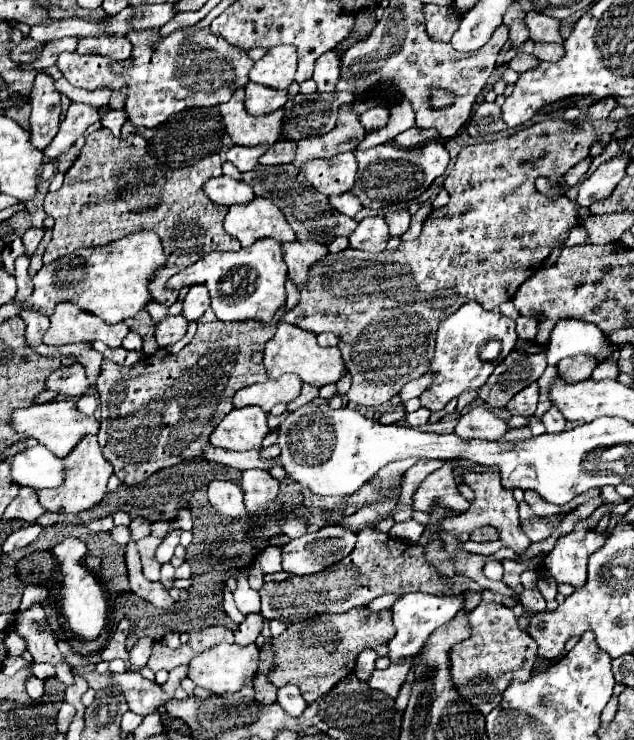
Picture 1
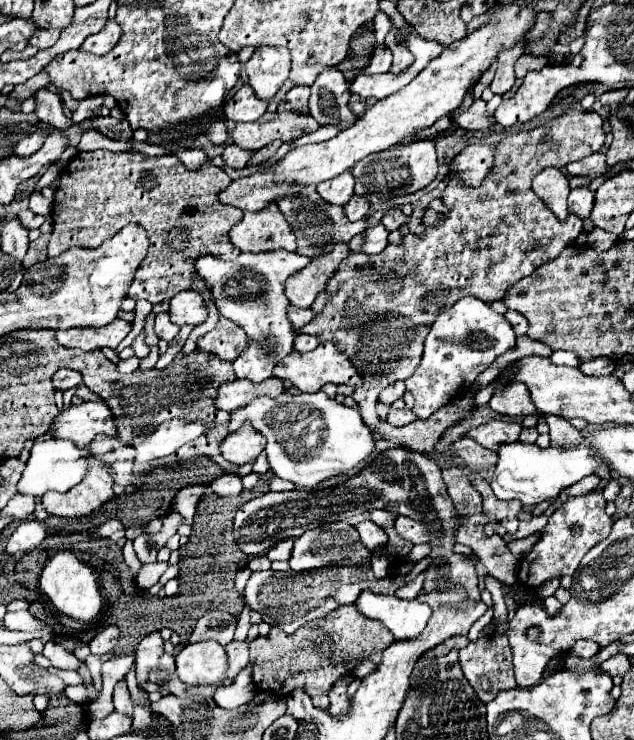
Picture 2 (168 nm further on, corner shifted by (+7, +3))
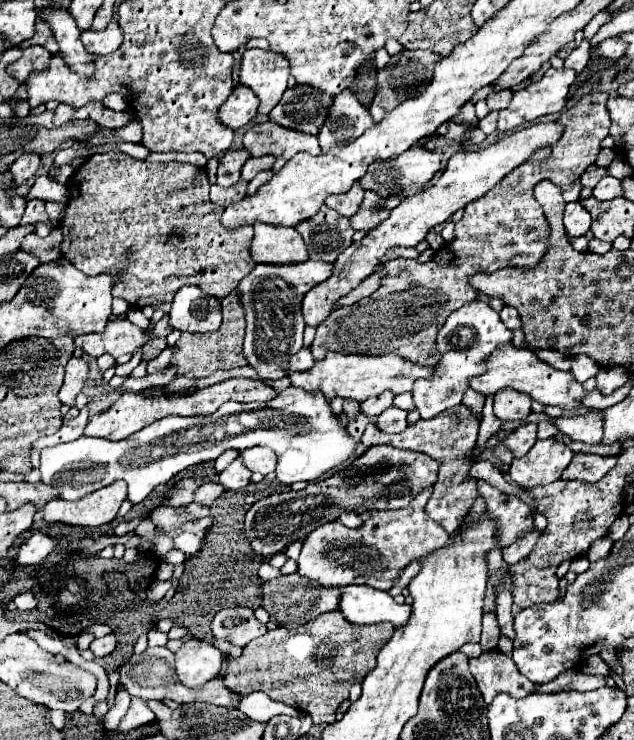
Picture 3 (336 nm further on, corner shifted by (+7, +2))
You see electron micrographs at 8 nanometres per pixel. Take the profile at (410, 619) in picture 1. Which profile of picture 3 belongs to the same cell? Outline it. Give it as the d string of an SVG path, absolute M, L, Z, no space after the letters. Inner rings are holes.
M346 586L340 610L354 624L390 622L396 628L404 626L412 616L408 604L398 604L388 592L370 586Z

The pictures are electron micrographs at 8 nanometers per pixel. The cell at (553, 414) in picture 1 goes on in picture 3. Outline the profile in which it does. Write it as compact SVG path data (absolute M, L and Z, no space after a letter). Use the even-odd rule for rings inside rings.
M576 452L572 456L572 462L562 472L560 480L584 480L584 482L596 482L600 480L612 466L616 466L616 458L610 456L596 456L586 452Z

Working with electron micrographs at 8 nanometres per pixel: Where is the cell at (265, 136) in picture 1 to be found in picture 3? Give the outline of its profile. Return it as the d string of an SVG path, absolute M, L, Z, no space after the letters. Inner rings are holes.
M270 120L252 126L244 134L244 148L250 152L250 156L274 154L274 156L284 156L286 160L290 160L296 152L310 152L314 156L320 154L316 136L288 130Z

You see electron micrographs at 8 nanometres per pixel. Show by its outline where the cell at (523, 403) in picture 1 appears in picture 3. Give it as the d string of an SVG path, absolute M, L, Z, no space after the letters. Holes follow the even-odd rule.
M500 390L494 394L494 414L500 420L526 420L530 414L532 400L528 394L516 392L516 390Z

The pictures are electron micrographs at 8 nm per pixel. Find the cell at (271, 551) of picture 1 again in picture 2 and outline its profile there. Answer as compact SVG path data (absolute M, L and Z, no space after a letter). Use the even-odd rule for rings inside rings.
M286 539L286 541L278 543L272 551L268 551L266 557L268 557L270 561L288 561L288 559L292 557L292 545L294 545L294 541Z

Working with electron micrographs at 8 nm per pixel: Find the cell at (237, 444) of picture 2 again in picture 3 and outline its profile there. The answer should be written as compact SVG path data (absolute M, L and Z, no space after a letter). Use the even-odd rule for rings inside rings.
M252 446L252 448L240 450L238 458L250 472L260 472L264 476L268 472L274 472L274 468L276 468L276 454L274 454L274 450L270 450L266 446Z

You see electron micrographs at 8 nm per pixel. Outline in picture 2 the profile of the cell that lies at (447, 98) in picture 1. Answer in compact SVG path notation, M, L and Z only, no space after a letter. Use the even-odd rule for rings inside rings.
M500 5L500 9L492 15L492 19L484 25L480 25L476 31L466 35L460 41L454 41L448 45L440 57L430 61L416 79L406 85L404 89L392 93L386 99L380 99L374 107L370 107L350 129L340 131L334 139L316 143L316 145L304 145L296 147L286 153L286 157L264 171L258 171L250 177L236 179L232 185L218 195L220 203L238 207L242 211L260 211L266 209L266 205L276 203L280 197L286 197L286 191L282 185L318 185L320 181L326 181L330 177L338 177L344 171L350 171L352 165L368 157L370 153L378 153L384 149L390 149L404 139L412 137L414 133L432 127L440 117L456 111L466 93L472 85L478 83L484 71L490 69L490 65L496 61L498 53L504 49L512 49L518 41L526 37L526 33L532 29L536 21L534 9L524 9L520 5Z

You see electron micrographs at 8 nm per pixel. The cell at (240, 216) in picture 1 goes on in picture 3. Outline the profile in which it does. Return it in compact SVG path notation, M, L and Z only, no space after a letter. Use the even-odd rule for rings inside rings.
M266 222L254 224L254 238L250 244L254 262L266 264L292 264L308 260L304 240L294 228L272 226Z

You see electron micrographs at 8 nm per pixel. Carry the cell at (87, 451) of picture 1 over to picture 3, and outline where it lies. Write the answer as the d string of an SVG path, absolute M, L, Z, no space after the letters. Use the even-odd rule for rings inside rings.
M116 480L110 486L104 486L76 502L50 500L44 506L44 520L62 522L70 526L100 526L114 520L124 500L126 500L126 486L124 482Z

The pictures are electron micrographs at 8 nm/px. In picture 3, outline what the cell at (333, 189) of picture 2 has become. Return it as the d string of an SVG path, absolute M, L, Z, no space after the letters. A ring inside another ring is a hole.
M356 182L348 192L344 192L344 194L330 194L328 198L326 198L326 206L330 206L330 208L334 208L336 212L340 212L342 216L352 216L352 214L356 214L356 210L358 210L358 206L360 206L360 202L362 202L362 194L364 194L364 190L362 190L362 186Z

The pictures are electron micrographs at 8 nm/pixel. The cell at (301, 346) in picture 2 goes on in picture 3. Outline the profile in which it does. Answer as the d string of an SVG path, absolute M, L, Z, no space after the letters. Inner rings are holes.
M302 346L292 358L290 358L290 366L288 366L288 372L304 372L304 370L310 370L314 364L314 358L312 358L312 352Z

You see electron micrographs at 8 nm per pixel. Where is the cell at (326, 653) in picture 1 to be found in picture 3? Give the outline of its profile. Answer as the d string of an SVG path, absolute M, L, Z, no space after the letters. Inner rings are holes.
M340 610L324 612L296 630L274 628L268 630L262 638L248 642L248 646L244 646L242 656L238 658L238 664L232 670L236 682L226 682L226 686L240 696L246 696L250 692L266 692L272 700L294 706L300 712L308 714L314 724L330 724L336 720L334 714L340 702L348 698L350 686L354 682L362 682L364 676L376 666L376 654L392 638L392 634L394 634L394 626L388 626L386 622L358 626L348 622Z

